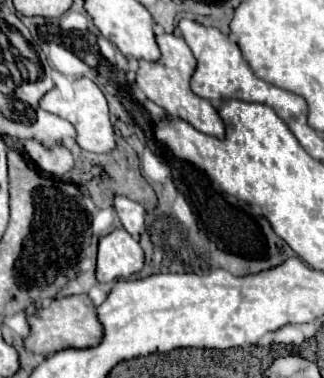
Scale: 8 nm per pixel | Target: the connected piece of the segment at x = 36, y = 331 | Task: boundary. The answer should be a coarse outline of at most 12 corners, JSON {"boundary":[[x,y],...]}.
{"boundary":[[87,295],[55,299],[29,319],[31,353],[89,349],[103,325]]}

